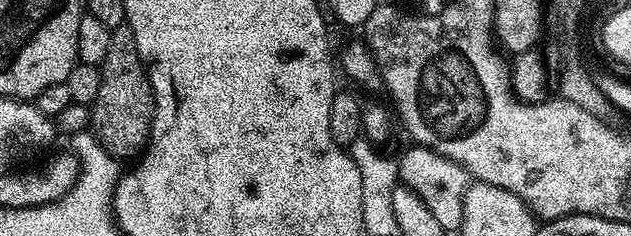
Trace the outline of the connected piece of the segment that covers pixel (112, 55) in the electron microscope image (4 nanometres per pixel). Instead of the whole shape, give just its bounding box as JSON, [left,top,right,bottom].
[92,22,154,158]

